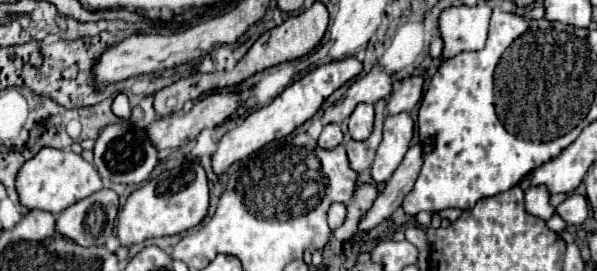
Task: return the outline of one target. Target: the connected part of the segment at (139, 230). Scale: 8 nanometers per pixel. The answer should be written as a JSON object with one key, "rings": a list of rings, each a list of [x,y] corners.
{"rings":[[[185,161],[171,171],[163,171],[129,195],[125,207],[117,215],[117,237],[121,245],[133,245],[153,237],[177,235],[197,227],[205,219],[207,209],[209,189],[205,169],[197,161]]]}

